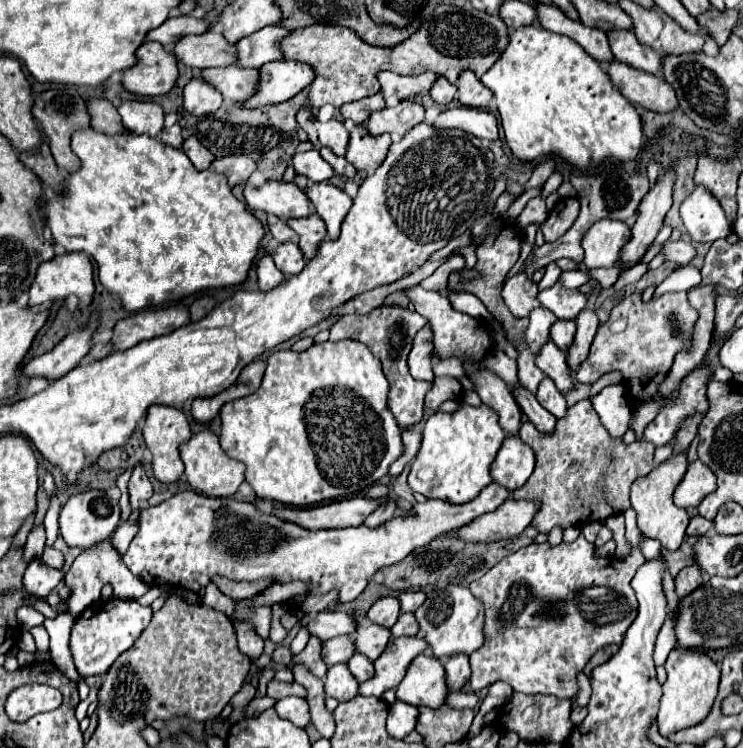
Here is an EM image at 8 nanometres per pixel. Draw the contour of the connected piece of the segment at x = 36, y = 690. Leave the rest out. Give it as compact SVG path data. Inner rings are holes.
M25 684L19 686L19 690L13 690L7 698L5 712L11 720L23 722L39 712L55 710L63 702L61 692L51 686L43 684Z

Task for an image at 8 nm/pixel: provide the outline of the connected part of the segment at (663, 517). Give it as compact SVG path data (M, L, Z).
M677 454L671 460L655 466L651 474L647 474L647 478L639 478L639 482L631 486L631 504L637 512L639 530L647 538L657 538L661 546L667 550L679 550L679 546L683 544L687 524L689 524L687 512L673 504L673 492L685 474L685 468L687 468L687 456Z

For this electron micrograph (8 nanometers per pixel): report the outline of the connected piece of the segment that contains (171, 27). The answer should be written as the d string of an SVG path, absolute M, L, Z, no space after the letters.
M173 16L167 18L159 28L153 28L147 34L147 40L161 42L163 46L173 46L179 38L187 34L201 34L207 30L207 24L193 16Z

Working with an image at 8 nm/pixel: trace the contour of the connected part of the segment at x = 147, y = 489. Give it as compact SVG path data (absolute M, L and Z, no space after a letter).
M141 464L135 466L127 490L129 490L129 504L131 504L131 510L141 510L141 502L147 502L147 500L151 498L153 486L151 486L147 474L143 472Z

